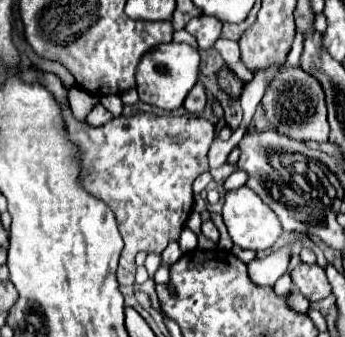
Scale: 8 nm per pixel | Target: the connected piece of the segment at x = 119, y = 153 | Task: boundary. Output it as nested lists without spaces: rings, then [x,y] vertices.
[[[24,70],[22,78],[42,78],[46,82],[46,88],[54,92],[58,102],[62,102],[62,112],[66,118],[66,128],[70,140],[82,150],[82,182],[90,194],[96,198],[102,198],[114,212],[118,220],[120,234],[124,238],[124,252],[120,256],[120,266],[118,266],[118,282],[122,286],[134,284],[134,272],[136,264],[134,258],[140,250],[144,252],[162,252],[170,240],[178,240],[184,222],[188,220],[194,204],[192,196],[192,182],[202,174],[208,172],[208,148],[214,140],[214,124],[208,122],[206,118],[198,116],[156,116],[156,114],[134,114],[134,116],[120,116],[112,118],[104,126],[90,126],[86,122],[74,120],[68,100],[66,100],[66,88],[64,84],[50,72],[38,72],[38,70]]]

